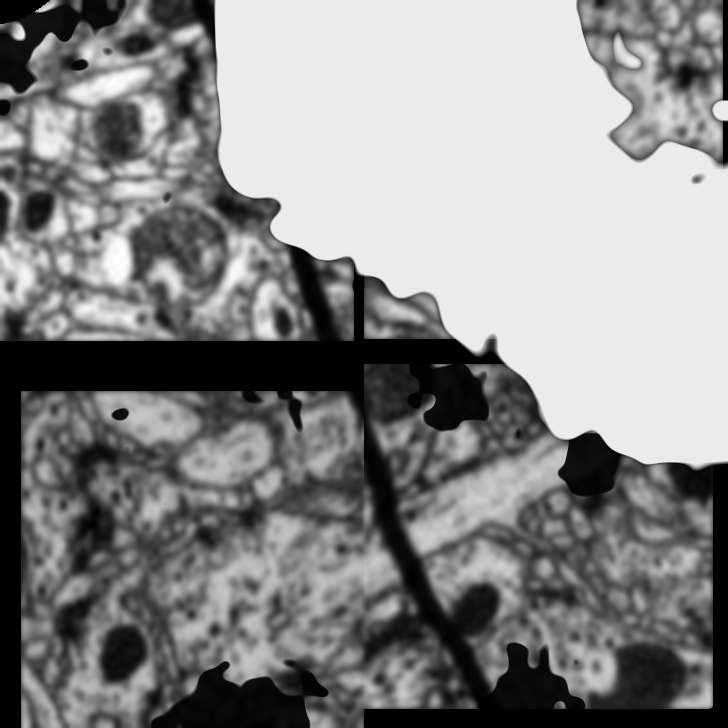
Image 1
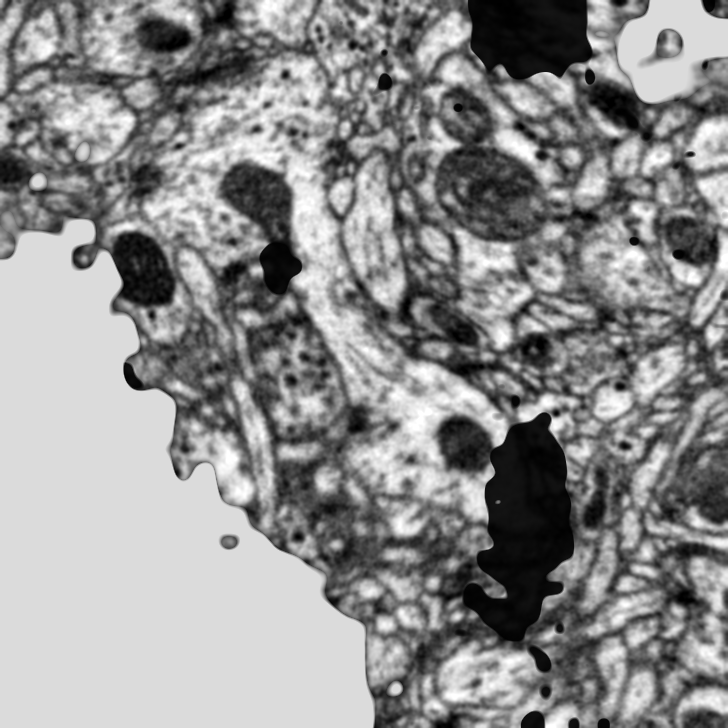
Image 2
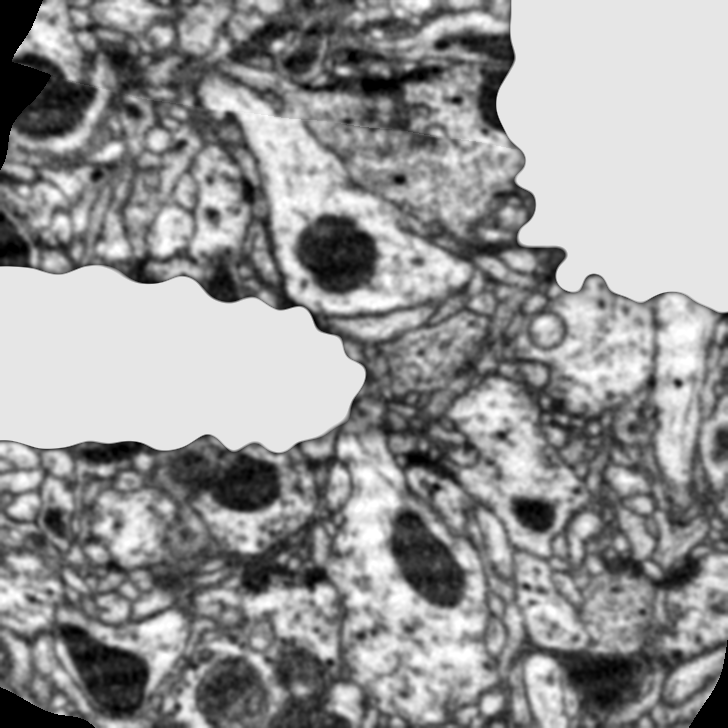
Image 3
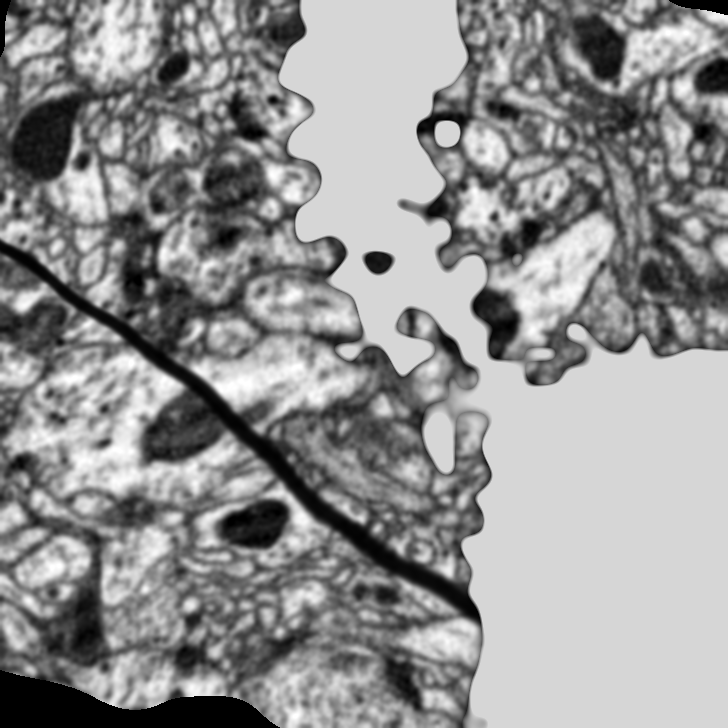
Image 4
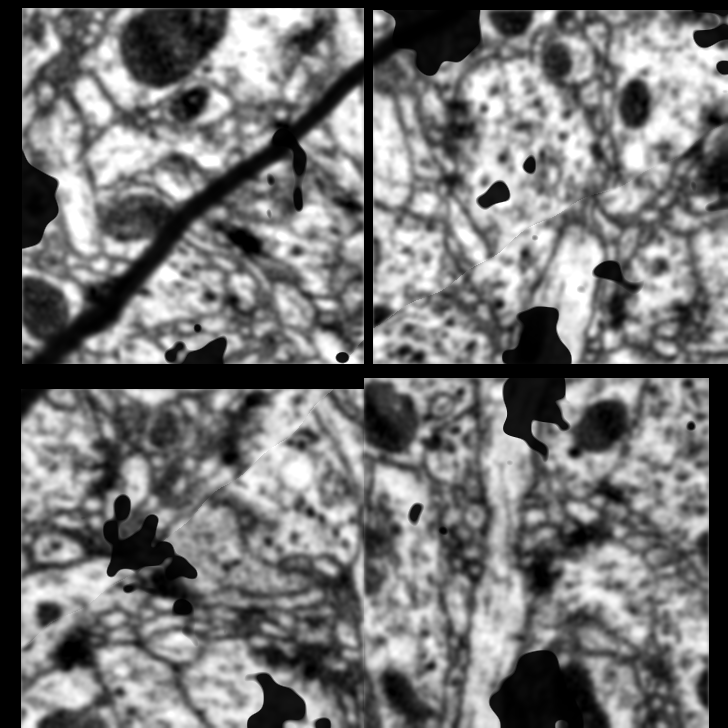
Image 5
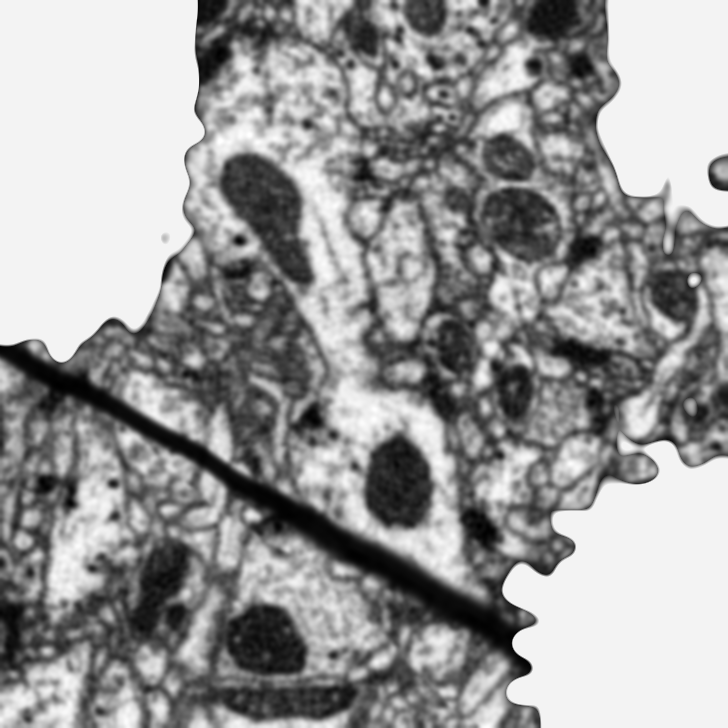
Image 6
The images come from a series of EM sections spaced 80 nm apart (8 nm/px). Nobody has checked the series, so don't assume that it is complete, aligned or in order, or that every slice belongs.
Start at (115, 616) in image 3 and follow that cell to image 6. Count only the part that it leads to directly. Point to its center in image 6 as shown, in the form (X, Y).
(547, 97)

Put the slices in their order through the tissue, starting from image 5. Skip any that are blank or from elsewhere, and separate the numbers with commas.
5, 1, 2, 6, 4, 3

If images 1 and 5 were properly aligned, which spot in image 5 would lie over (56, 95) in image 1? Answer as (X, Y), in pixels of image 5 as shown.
(65, 182)

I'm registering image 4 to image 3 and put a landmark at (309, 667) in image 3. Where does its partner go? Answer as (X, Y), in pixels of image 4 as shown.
(53, 329)

